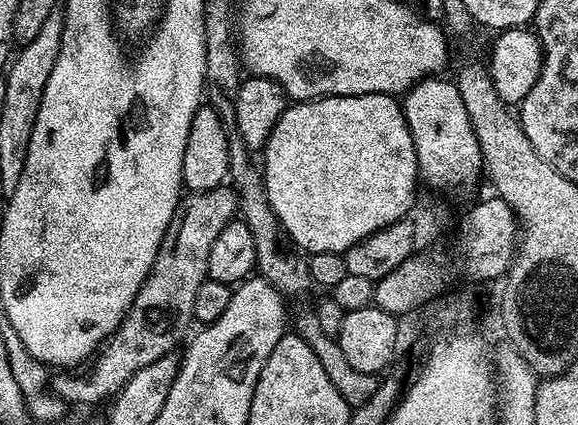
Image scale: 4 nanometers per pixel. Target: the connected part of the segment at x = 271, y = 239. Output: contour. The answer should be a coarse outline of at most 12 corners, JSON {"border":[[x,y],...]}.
{"border":[[228,140],[238,217],[257,244],[257,274],[280,295],[312,285],[307,258],[279,243],[281,227],[258,165]]}

